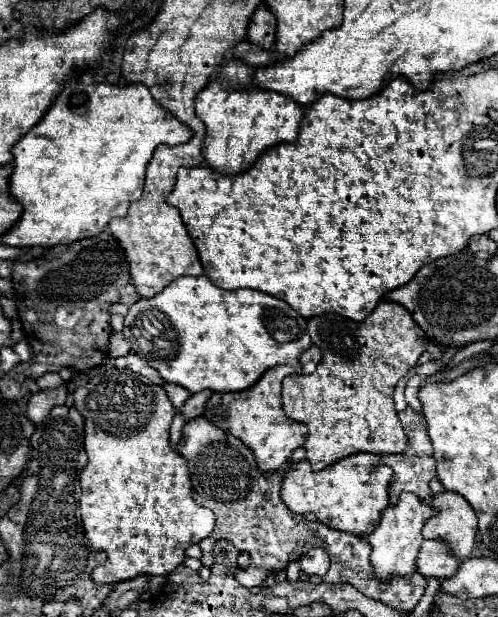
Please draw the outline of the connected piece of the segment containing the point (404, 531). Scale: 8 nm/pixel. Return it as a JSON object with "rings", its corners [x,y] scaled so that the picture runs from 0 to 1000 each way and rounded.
{"rings":[[[807,799],[807,806],[799,809],[795,822],[779,822],[767,831],[763,851],[735,870],[735,877],[747,883],[747,896],[743,896],[743,912],[751,919],[751,935],[763,945],[783,945],[787,935],[819,935],[827,929],[835,929],[835,906],[847,887],[847,854],[851,848],[871,838],[876,825],[847,818],[847,812],[839,806],[831,806],[827,799]]]}

